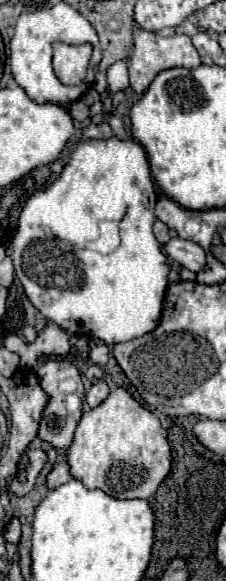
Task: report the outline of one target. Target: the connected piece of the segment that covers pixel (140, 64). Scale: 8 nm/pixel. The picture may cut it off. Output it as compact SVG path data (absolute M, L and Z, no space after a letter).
M135 31L135 45L133 45L133 53L131 53L131 61L129 61L129 79L131 79L131 89L135 93L143 93L151 81L165 69L171 67L197 67L201 65L199 53L191 43L191 37L187 35L159 35L159 33L151 33L151 31Z

